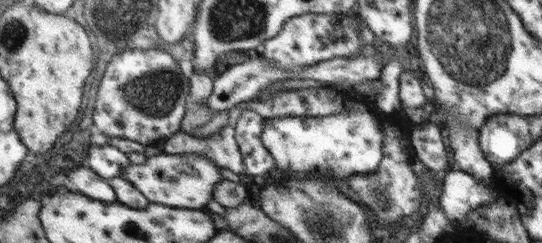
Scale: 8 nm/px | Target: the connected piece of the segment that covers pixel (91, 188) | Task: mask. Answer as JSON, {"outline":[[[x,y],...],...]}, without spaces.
{"outline":[[[72,167],[69,170],[67,177],[80,193],[85,194],[90,198],[106,202],[119,201],[116,191],[110,186],[109,181],[102,178],[90,167]]]}

